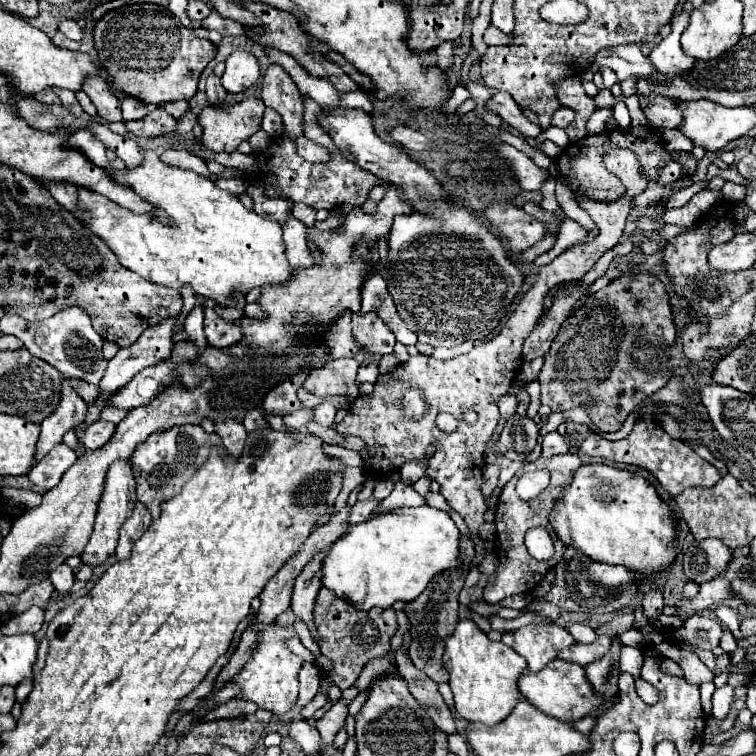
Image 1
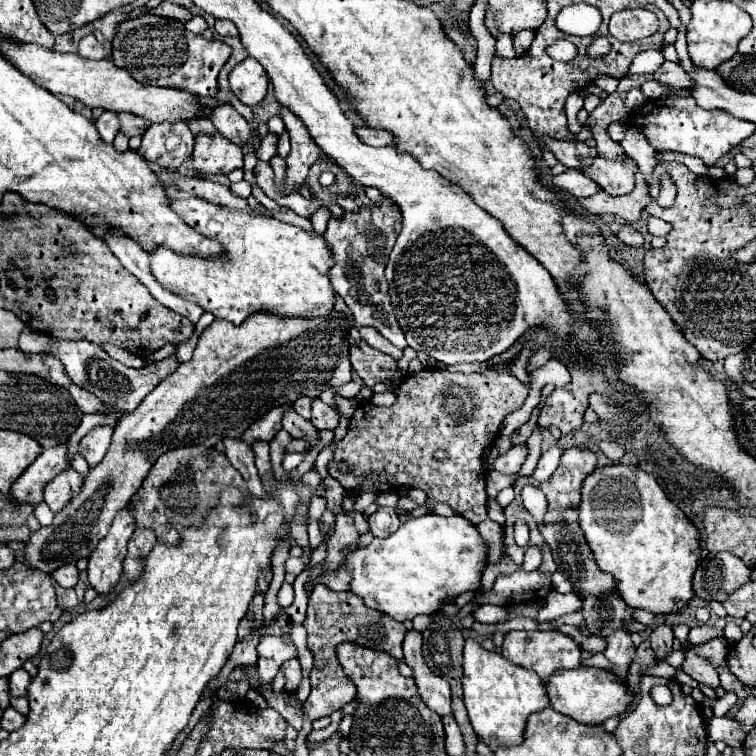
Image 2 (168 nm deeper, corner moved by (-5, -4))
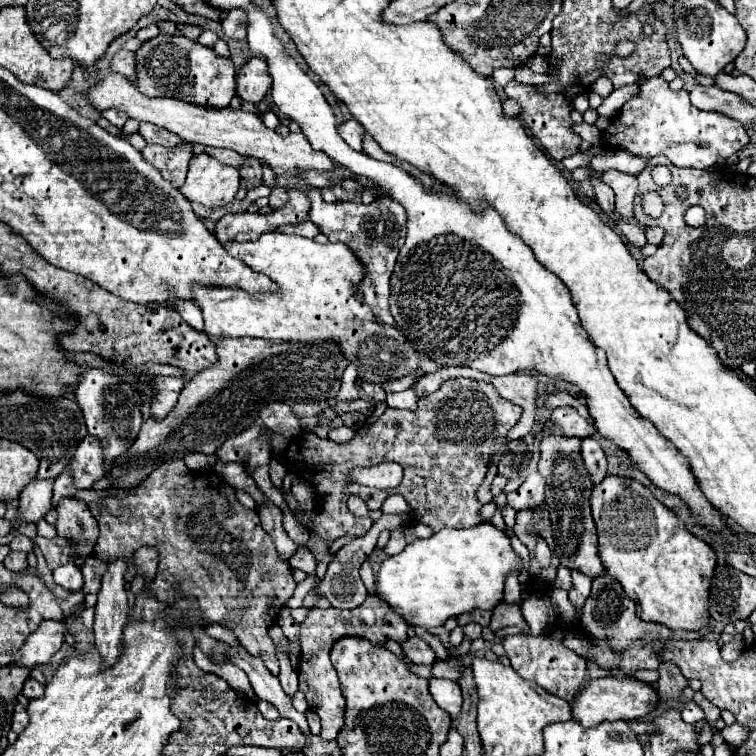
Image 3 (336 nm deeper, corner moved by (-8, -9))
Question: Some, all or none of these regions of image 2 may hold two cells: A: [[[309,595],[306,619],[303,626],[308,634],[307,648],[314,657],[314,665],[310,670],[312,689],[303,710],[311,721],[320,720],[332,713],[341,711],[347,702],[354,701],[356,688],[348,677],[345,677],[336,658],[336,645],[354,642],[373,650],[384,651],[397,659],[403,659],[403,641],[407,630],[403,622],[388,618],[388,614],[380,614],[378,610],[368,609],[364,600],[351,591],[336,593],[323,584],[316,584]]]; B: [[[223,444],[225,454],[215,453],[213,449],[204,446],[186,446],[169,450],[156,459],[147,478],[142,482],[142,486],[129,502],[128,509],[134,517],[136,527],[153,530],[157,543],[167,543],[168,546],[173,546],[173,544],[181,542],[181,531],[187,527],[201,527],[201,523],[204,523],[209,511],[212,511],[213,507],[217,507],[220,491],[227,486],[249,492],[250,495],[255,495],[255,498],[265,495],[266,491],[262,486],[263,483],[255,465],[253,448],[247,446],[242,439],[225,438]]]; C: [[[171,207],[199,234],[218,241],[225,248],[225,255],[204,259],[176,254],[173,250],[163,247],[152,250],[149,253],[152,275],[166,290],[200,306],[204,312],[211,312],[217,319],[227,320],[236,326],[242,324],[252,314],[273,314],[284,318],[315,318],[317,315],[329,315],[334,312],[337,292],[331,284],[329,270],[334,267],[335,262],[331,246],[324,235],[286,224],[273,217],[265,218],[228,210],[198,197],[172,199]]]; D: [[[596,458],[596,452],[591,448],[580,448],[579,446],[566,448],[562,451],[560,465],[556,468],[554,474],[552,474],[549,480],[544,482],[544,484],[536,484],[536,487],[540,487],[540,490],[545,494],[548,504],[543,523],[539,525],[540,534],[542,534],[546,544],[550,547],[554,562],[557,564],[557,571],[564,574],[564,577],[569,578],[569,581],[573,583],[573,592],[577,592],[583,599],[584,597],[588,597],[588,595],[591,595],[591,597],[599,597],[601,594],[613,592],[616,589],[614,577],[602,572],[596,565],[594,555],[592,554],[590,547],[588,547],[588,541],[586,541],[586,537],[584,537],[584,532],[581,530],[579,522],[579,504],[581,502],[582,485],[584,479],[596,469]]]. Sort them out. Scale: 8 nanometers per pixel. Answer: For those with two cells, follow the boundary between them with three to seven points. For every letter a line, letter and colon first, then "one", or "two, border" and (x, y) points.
A: one
B: two, border (225, 454), (227, 460), (243, 478), (246, 491)
C: one
D: two, border (578, 505), (567, 508), (559, 520), (542, 524)

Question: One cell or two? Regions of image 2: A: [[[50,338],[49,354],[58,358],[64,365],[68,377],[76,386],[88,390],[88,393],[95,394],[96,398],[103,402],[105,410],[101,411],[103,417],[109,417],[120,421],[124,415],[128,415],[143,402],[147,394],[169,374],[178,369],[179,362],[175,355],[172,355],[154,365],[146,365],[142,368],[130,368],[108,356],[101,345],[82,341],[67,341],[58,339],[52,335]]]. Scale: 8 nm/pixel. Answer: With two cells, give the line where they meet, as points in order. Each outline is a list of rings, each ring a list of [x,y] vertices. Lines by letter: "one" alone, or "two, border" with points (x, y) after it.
A: one

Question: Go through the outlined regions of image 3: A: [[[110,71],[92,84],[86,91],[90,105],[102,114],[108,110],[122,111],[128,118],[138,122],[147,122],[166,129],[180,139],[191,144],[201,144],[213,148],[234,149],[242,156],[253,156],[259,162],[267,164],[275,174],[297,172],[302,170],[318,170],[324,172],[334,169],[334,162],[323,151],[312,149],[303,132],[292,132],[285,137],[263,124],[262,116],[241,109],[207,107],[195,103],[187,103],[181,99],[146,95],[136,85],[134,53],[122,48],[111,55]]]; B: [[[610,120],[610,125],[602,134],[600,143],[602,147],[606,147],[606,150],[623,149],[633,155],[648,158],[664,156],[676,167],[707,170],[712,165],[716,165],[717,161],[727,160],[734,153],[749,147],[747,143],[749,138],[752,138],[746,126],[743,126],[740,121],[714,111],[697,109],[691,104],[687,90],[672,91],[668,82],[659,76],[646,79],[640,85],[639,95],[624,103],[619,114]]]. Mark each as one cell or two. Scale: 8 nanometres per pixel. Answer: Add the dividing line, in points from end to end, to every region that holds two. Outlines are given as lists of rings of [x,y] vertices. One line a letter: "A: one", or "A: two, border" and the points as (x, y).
A: two, border (110, 70), (121, 72), (135, 83)
B: one

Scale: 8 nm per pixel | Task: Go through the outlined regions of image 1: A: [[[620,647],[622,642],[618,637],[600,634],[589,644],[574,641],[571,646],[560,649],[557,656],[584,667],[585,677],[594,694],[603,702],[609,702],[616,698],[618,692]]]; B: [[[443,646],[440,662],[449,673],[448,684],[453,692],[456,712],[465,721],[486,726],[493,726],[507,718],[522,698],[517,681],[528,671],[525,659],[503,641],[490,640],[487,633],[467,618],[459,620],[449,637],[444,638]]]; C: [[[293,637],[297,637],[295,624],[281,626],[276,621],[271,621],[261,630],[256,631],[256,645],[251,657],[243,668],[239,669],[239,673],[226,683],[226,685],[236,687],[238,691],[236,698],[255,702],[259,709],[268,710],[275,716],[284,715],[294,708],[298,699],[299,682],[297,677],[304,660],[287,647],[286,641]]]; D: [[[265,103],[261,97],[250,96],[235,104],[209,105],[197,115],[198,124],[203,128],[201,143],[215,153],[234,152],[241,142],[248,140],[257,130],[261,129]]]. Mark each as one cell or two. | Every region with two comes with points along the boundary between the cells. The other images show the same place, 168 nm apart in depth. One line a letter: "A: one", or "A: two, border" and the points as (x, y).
A: two, border (612, 637), (610, 649), (584, 667)
B: one
C: one
D: one

